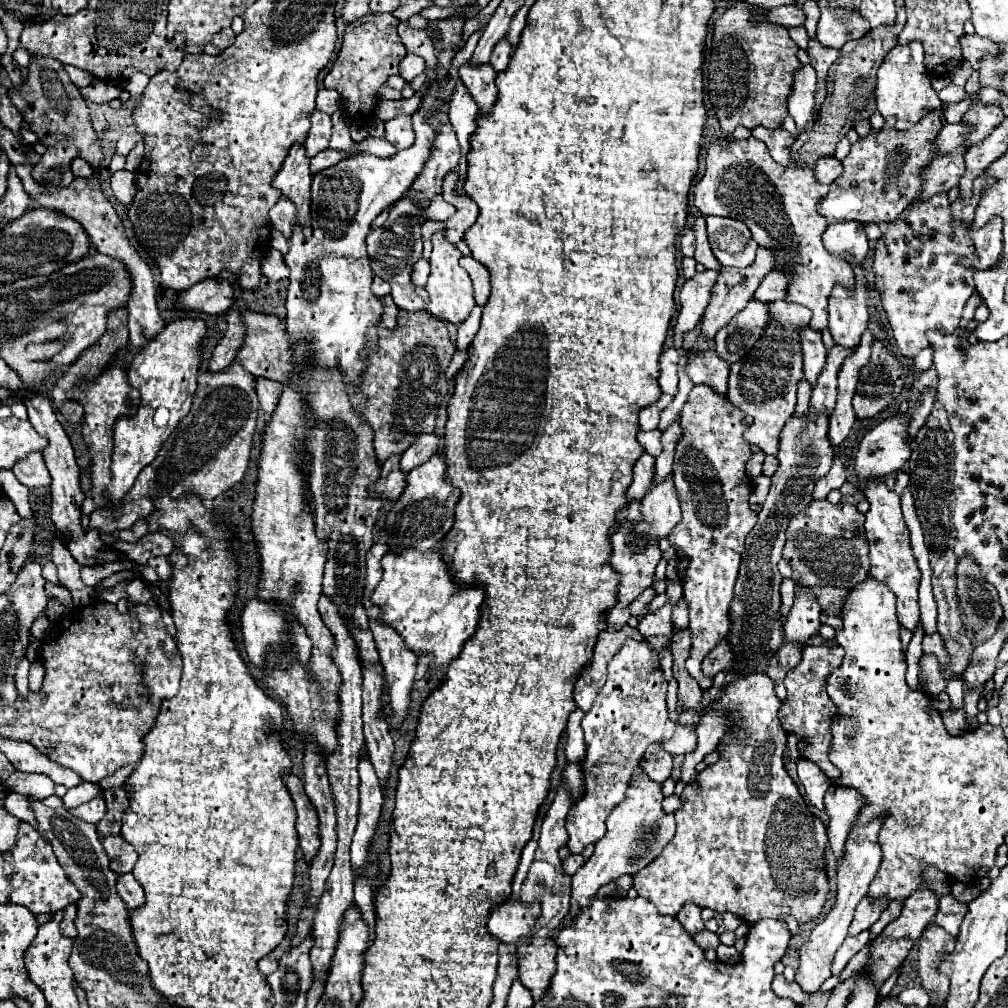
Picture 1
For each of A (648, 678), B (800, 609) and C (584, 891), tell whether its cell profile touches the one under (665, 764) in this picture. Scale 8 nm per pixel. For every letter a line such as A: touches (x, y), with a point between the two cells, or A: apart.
A: touches (645, 751)
B: apart
C: touches (649, 776)

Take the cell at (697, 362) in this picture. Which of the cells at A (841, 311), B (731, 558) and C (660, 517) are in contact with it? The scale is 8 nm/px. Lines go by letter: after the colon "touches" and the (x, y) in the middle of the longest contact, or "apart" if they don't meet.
A: apart
B: touches (712, 387)
C: apart

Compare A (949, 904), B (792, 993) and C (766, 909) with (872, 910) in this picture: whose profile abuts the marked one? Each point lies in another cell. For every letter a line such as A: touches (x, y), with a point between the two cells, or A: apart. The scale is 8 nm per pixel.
A: apart
B: apart
C: apart

